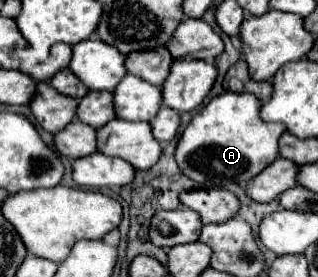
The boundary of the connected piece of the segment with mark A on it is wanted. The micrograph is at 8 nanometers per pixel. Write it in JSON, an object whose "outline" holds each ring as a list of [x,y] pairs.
{"outline":[[[225,91],[211,99],[185,127],[175,159],[181,171],[201,185],[213,185],[227,191],[233,191],[241,201],[239,217],[253,225],[255,233],[259,221],[269,213],[279,209],[279,203],[257,203],[247,197],[245,187],[251,177],[259,175],[267,165],[279,157],[279,137],[285,131],[283,123],[265,123],[259,117],[261,103],[253,93],[233,93]]]}

